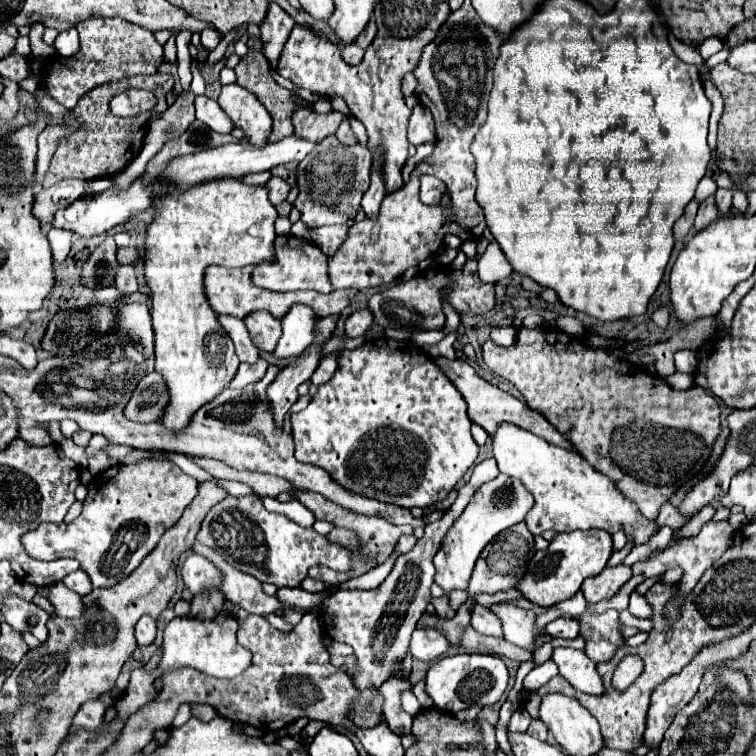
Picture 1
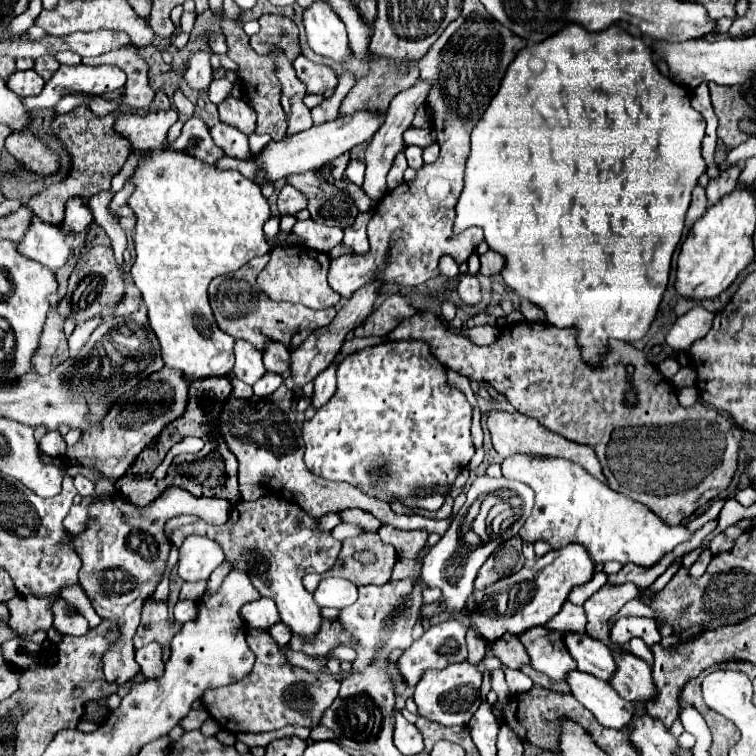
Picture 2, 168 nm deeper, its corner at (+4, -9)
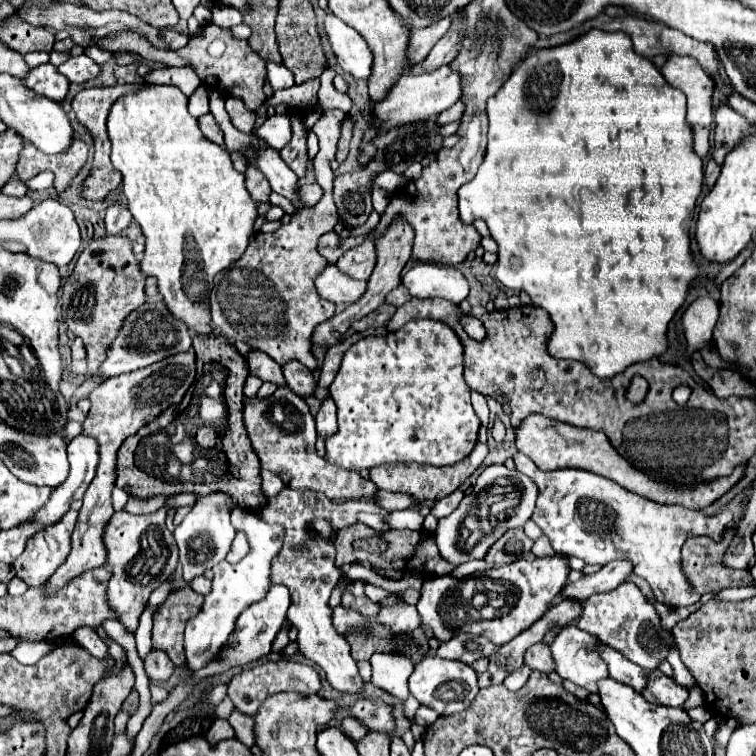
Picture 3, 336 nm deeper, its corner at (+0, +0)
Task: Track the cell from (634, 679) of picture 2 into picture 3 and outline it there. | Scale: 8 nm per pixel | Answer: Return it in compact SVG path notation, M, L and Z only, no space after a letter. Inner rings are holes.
M648 673L650 683L646 691L642 693L644 699L650 703L662 703L666 707L684 707L684 701L688 699L688 689L678 685L674 679L668 677L656 677L656 673Z

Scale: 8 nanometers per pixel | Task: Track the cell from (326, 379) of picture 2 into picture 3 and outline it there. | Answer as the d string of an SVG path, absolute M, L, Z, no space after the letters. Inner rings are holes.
M328 397L322 401L322 407L316 415L316 431L318 435L324 439L326 435L334 435L334 431L338 431L338 419L336 419L336 405L334 401Z

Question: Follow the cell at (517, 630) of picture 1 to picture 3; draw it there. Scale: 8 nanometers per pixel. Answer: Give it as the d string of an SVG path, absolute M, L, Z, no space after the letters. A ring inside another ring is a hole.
M576 625L562 629L550 645L558 675L590 693L598 693L598 681L610 677L606 663L598 657L598 643L598 637L580 631Z

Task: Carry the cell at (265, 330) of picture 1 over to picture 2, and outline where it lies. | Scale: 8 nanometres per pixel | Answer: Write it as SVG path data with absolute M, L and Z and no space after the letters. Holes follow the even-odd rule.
M268 340L266 342L266 348L262 350L262 358L264 358L264 366L270 372L280 372L284 376L288 374L290 360L288 360L288 348L284 344L278 344L274 340Z

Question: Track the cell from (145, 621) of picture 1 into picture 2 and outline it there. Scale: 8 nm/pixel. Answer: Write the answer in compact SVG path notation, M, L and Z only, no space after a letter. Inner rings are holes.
M146 644L142 648L136 648L136 662L140 664L142 668L142 674L146 678L154 678L154 676L160 676L162 674L162 646L160 644Z

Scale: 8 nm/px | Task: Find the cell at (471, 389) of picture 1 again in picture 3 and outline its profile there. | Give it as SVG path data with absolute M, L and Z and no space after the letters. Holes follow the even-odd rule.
M530 415L528 419L522 421L522 425L516 429L516 447L520 453L528 455L542 471L554 471L560 467L574 467L590 473L598 473L600 477L606 477L614 483L620 483L624 489L638 493L646 499L658 501L658 503L678 503L690 509L704 509L712 505L716 499L720 499L724 493L728 493L742 477L746 463L740 463L732 475L728 477L718 477L710 479L710 483L698 483L698 487L686 487L686 491L678 491L678 487L666 487L666 483L658 483L658 479L650 479L650 475L638 471L622 459L608 441L608 437L602 431L590 431L590 429L578 429L568 423L560 423L554 419L548 419L544 415Z

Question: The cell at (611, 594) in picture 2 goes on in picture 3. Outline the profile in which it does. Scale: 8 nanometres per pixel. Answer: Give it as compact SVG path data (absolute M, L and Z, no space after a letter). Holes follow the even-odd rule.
M622 583L614 591L598 593L586 599L578 627L596 635L602 643L614 647L644 671L656 671L658 665L666 659L670 647L676 647L672 631L662 629L658 611L648 603L644 593L634 583Z

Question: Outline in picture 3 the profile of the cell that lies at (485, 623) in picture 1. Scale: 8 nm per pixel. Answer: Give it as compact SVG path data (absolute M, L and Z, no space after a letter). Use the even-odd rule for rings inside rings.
M536 643L534 647L530 647L526 651L524 659L526 659L526 665L530 665L536 671L554 673L554 661L552 661L552 655L550 655L550 649L542 643Z

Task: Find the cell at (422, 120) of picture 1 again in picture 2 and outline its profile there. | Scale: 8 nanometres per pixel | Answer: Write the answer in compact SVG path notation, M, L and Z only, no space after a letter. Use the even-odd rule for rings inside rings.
M408 146L406 150L404 150L404 154L406 154L406 158L408 158L408 166L410 168L414 168L414 170L418 170L424 162L422 162L422 148L420 146Z

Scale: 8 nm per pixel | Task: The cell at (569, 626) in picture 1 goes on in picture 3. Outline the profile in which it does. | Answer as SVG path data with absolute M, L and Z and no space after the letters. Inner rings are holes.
M600 643L600 655L602 659L608 663L608 671L610 671L610 677L624 683L624 685L630 685L634 687L638 693L642 693L646 689L646 681L648 681L648 675L644 669L640 669L638 665L634 665L632 661L628 661L624 655L620 655L618 651L614 651L612 647Z

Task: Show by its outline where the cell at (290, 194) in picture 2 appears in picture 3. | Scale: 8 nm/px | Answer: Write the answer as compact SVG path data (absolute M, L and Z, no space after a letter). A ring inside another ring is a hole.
M310 183L310 185L302 185L300 187L300 197L302 197L302 201L306 205L318 203L322 199L322 195L324 195L324 191L322 191L322 187L318 183Z

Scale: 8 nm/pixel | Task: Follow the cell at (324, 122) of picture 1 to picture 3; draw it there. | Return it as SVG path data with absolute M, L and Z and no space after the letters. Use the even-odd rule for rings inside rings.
M446 17L446 19L440 19L438 23L432 23L430 27L426 29L420 29L420 31L412 31L410 35L410 59L414 63L420 63L420 59L426 59L426 55L430 53L430 49L442 39L442 35L448 31L452 23L452 17Z

